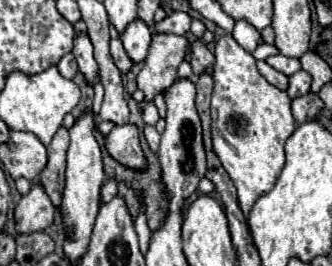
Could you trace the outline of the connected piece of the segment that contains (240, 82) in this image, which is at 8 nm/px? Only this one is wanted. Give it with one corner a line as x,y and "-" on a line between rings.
230,34
216,42
216,64
212,70
212,140
214,152
238,190
244,216
254,202
270,192
284,168
284,142
296,128
286,92
268,84
256,68
256,60

